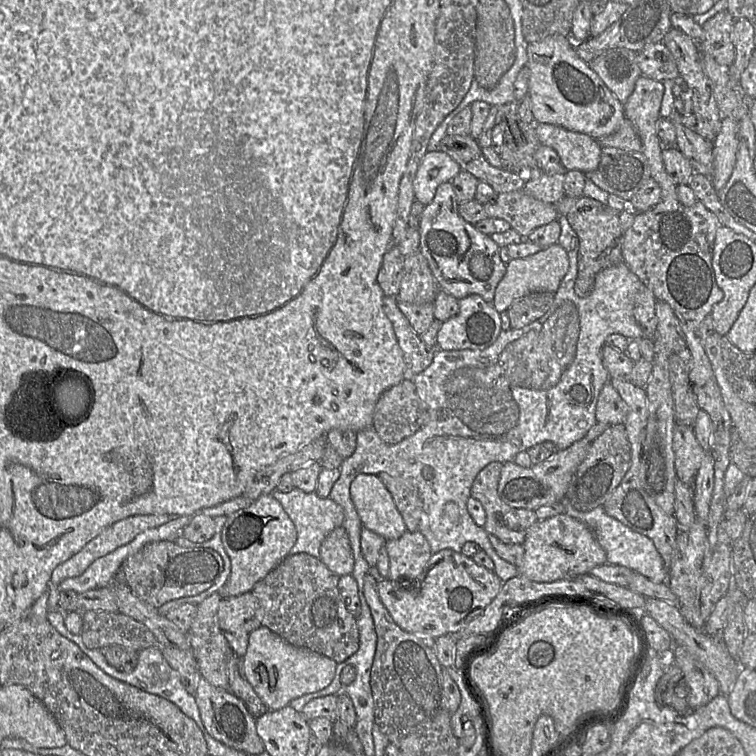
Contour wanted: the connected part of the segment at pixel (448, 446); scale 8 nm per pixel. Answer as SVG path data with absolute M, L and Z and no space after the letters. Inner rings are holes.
M559 216L557 221L561 226L558 244L568 252L570 265L554 293L551 308L541 318L523 328L502 331L496 341L485 349L448 351L434 348L432 363L415 375L412 381L418 397L426 407L442 410L442 419L427 423L396 444L383 442L371 426L360 430L356 432L354 453L344 459L340 466L348 468L351 480L359 474L382 473L414 479L423 502L418 531L427 539L432 553L445 549L460 552L465 543L474 542L493 560L493 572L503 582L518 576L518 567L496 555L492 535L478 526L467 510L467 501L471 497L471 487L477 474L492 462L513 462L519 453L535 444L550 441L562 450L585 437L597 423L595 413L599 394L611 377L601 357L607 337L621 334L629 340L646 338L634 316L636 300L642 289L642 282L637 275L622 261L596 275L594 287L587 297L577 296L574 284L578 273L579 240L565 216Z

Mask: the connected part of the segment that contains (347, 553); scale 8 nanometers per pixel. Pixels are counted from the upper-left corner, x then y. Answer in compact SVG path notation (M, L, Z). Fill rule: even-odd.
M341 526L334 529L320 547L320 560L338 576L351 575L355 560L346 529Z

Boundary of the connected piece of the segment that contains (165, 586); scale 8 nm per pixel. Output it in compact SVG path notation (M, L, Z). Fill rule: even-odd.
M226 515L214 517L215 534L202 543L195 543L179 536L174 541L163 540L146 544L126 558L112 585L124 581L137 597L156 608L171 600L198 595L213 586L218 586L218 590L223 588L231 569L230 558L221 539L221 530L226 519Z

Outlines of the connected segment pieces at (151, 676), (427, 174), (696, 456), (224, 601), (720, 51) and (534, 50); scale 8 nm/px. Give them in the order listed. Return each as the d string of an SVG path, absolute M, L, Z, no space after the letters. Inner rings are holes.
M150 647L140 651L138 653L137 666L131 672L122 672L111 666L107 662L102 649L82 649L82 651L107 675L145 692L169 700L178 706L186 716L193 719L201 729L203 729L200 711L195 697L186 691L181 682L179 673L175 671L163 657L160 647Z
M441 150L427 151L417 169L413 189L416 200L427 205L439 185L450 182L460 171L459 164Z
M676 425L673 449L677 480L692 484L707 453L697 441L692 426Z
M246 592L222 598L218 606L217 616L222 633L227 631L235 636L248 636L253 630L262 626L263 608L252 592Z
M725 9L702 24L704 35L697 43L699 50L712 56L722 66L730 66L735 60L735 47L731 38L735 21Z
M551 36L543 41L531 43L527 48L529 70L528 93L533 119L536 124L545 123L587 134L594 139L613 134L625 119L623 104L606 87L599 76L584 62L575 50L575 43L568 36Z

